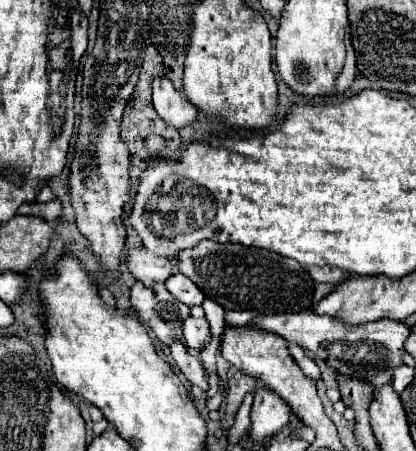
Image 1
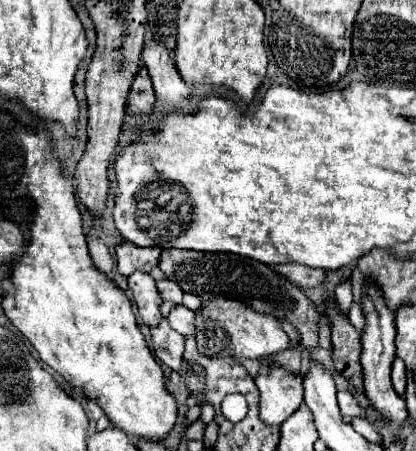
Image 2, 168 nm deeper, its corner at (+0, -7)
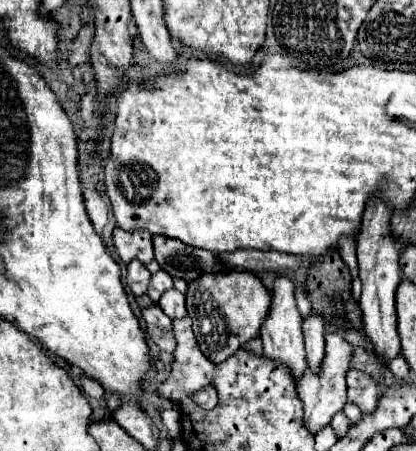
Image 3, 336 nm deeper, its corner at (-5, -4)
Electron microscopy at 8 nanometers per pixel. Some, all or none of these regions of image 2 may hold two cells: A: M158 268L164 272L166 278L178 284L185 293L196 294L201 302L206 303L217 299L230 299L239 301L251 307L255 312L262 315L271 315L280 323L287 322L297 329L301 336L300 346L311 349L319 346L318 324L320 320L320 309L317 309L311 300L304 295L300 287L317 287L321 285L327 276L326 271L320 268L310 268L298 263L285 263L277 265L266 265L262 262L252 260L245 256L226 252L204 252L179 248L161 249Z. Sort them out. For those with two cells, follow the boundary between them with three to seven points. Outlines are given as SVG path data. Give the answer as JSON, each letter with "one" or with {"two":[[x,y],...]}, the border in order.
{"A":{"two":[[271,265],[275,271],[299,287]]}}

